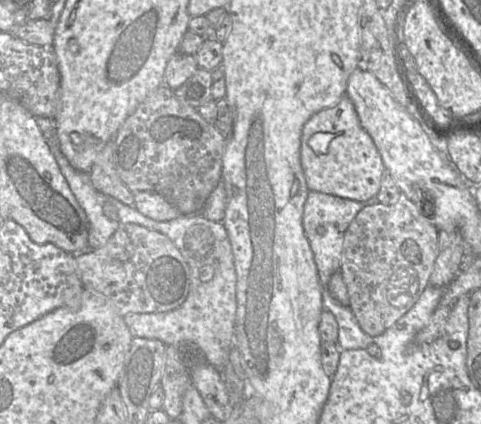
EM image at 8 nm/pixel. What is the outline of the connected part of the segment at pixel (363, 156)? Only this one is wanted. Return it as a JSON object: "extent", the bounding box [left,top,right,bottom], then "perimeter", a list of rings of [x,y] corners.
{"extent":[301,95,386,201],"perimeter":[[[346,95],[336,106],[317,112],[305,123],[301,165],[310,191],[355,201],[376,197],[386,172],[378,149],[361,126],[354,104]]]}

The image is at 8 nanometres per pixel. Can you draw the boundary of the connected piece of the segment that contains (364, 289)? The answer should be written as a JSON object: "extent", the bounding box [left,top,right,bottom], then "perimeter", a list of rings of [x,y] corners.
{"extent":[341,192,438,336],"perimeter":[[[402,192],[394,204],[364,207],[344,236],[341,273],[350,297],[349,307],[369,336],[383,334],[419,299],[438,254],[437,228]]]}

